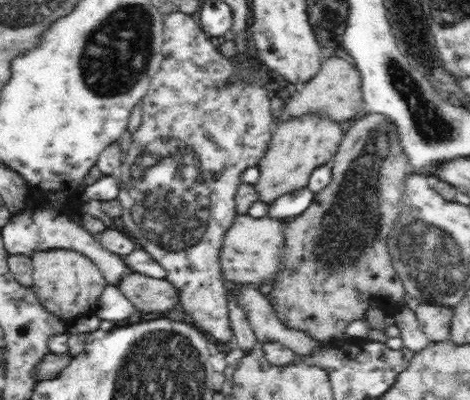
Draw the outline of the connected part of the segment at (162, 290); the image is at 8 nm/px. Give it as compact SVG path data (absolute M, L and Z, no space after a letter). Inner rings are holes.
M132 272L122 277L119 289L140 312L166 312L179 304L179 291L168 280Z

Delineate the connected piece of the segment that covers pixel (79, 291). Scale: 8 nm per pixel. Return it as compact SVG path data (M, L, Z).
M70 249L38 251L31 253L30 257L33 263L31 287L46 311L54 313L64 322L96 311L100 295L107 284L90 257Z

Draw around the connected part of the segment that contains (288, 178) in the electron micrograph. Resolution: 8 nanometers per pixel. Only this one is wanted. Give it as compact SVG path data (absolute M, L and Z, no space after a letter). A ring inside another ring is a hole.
M302 115L296 118L285 118L274 127L270 146L258 162L258 181L255 190L259 200L272 204L279 196L286 196L307 186L310 175L328 163L332 163L335 153L342 142L345 129L342 123L326 115Z

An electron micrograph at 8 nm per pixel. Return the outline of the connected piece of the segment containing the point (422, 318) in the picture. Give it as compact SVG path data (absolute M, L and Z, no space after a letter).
M414 304L413 310L418 319L418 325L428 337L429 342L437 343L449 340L453 308L432 304Z

